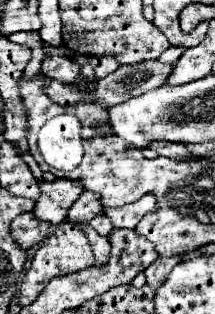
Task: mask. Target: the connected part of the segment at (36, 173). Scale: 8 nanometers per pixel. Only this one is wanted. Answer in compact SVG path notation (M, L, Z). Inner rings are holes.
M19 147L18 153L21 155L23 161L29 166L34 178L38 181L42 180L43 171L40 169L32 155L29 152L22 151Z

